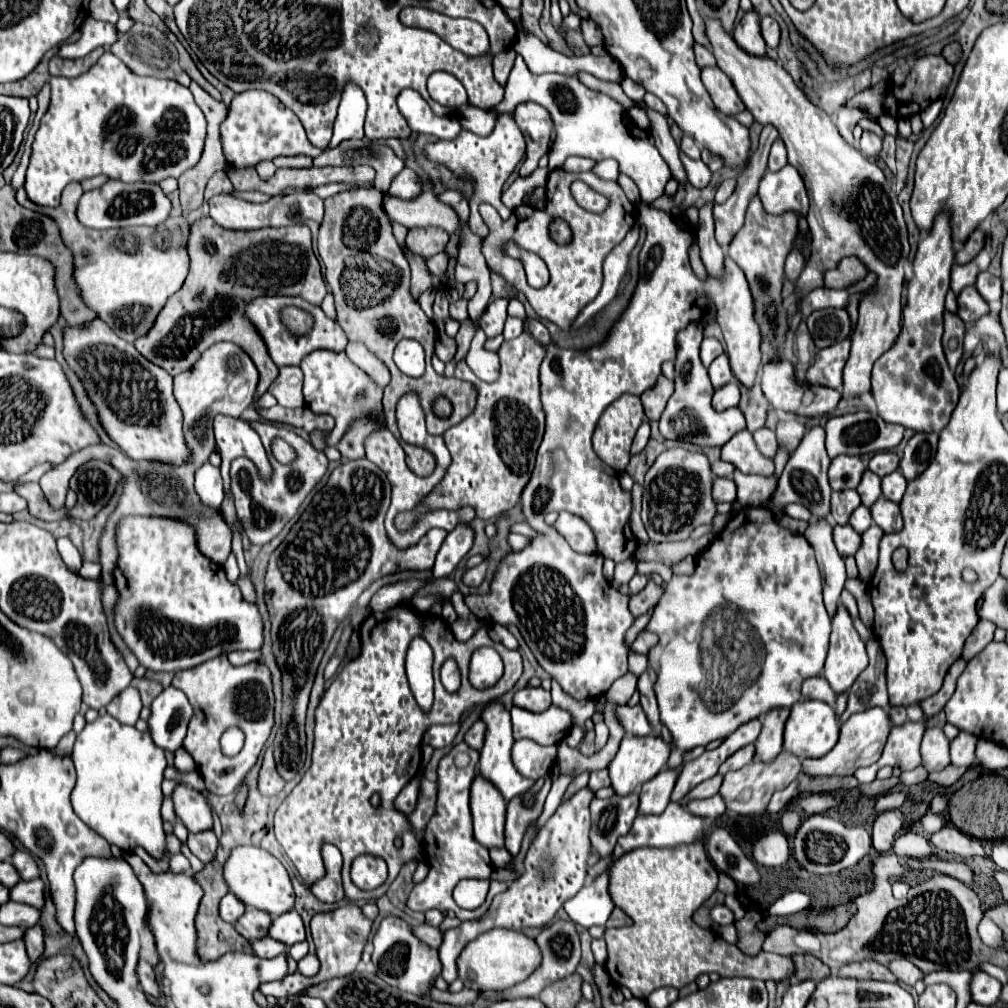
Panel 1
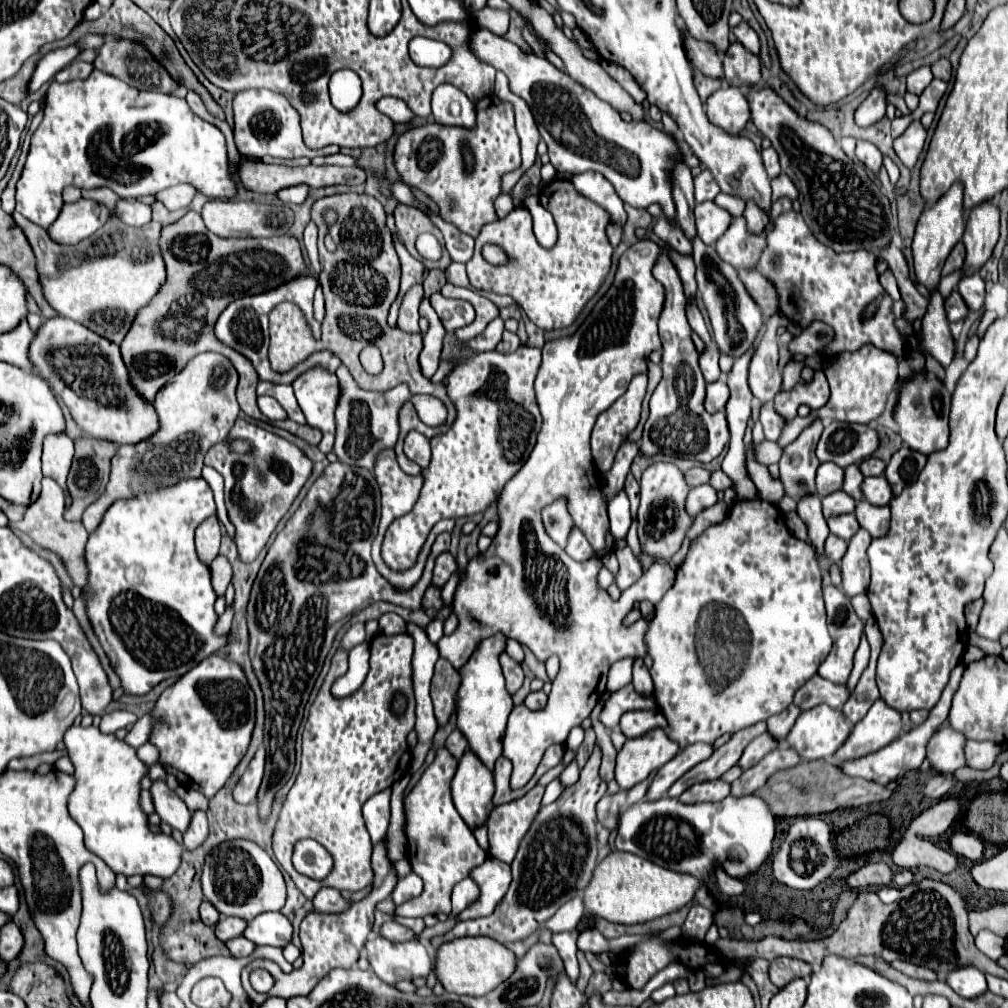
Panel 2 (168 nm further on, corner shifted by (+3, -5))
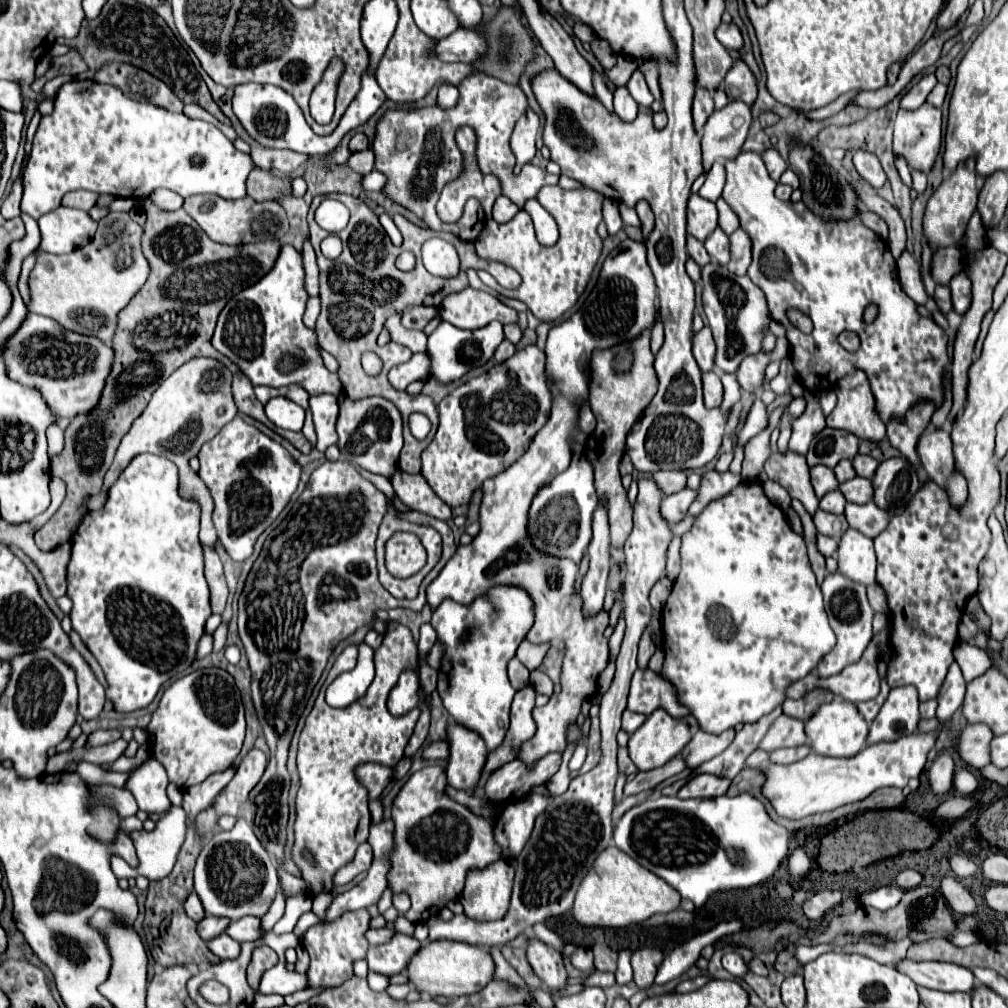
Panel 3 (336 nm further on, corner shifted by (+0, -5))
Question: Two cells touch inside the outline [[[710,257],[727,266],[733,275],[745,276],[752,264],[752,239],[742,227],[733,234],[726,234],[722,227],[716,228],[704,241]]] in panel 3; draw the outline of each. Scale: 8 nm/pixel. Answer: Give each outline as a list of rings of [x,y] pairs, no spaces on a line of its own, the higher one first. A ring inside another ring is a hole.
[[[722,227],[716,228],[711,236],[704,241],[704,248],[710,257],[721,265],[727,266],[731,260],[731,245],[729,235]]]
[[[742,227],[729,235],[731,245],[731,260],[727,268],[733,275],[745,276],[752,264],[752,239]]]

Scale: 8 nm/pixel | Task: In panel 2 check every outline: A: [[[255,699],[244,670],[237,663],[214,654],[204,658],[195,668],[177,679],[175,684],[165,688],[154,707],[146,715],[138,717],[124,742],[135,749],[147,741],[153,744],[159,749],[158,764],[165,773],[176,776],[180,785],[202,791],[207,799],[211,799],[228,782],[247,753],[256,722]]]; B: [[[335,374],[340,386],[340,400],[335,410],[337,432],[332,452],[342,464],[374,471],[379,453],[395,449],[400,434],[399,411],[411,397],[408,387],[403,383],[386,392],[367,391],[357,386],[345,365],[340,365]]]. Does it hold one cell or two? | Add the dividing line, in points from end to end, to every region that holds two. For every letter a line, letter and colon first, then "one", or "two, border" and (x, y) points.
A: two, border (149, 711), (153, 722), (148, 741)
B: one

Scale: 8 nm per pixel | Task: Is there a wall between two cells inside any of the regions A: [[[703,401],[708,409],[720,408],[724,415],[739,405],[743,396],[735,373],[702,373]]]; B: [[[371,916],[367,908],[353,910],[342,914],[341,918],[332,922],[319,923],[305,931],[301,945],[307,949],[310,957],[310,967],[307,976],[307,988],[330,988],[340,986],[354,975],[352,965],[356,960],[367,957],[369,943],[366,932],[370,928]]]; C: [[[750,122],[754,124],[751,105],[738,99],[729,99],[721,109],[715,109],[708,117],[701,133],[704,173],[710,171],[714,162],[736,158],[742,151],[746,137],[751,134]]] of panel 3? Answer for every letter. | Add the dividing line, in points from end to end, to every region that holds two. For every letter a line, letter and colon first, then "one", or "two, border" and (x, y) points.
A: two, border (719, 374), (719, 380), (723, 386), (723, 399), (719, 407)
B: one
C: one

